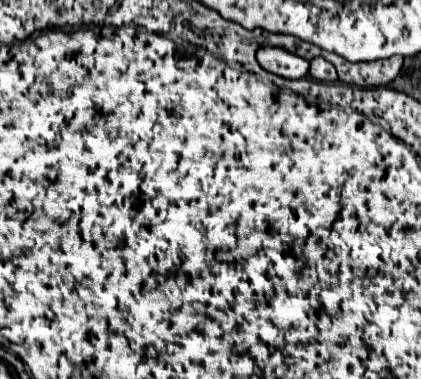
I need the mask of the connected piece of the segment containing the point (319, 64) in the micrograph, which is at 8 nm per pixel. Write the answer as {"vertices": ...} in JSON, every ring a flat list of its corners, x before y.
{"vertices":[[314,57,310,61,310,75,318,81,326,81,326,83,332,83,338,79,336,75,336,69,332,63,328,63,324,57]]}

